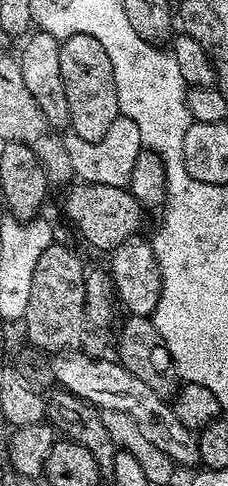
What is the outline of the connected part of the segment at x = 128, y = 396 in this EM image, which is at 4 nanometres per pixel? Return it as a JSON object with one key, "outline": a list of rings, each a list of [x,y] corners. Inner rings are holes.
{"outline":[[[71,352],[56,355],[50,362],[49,369],[56,373],[62,389],[68,390],[100,411],[119,410],[129,414],[139,427],[142,434],[153,446],[160,447],[171,460],[178,465],[197,464],[199,452],[194,433],[184,426],[177,418],[172,405],[145,382],[125,370],[118,361],[109,358],[87,356],[82,352]],[[112,360],[112,362],[110,361]]]}

